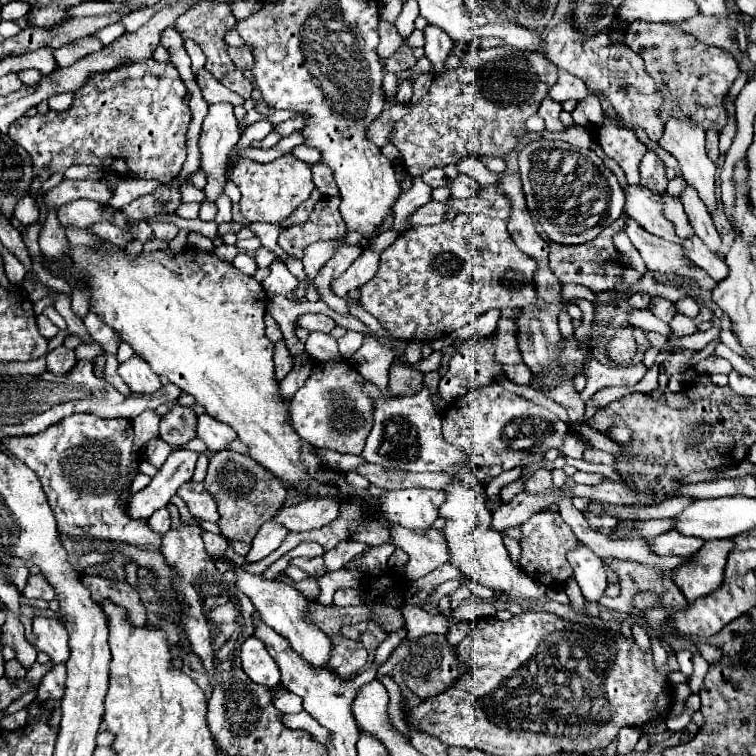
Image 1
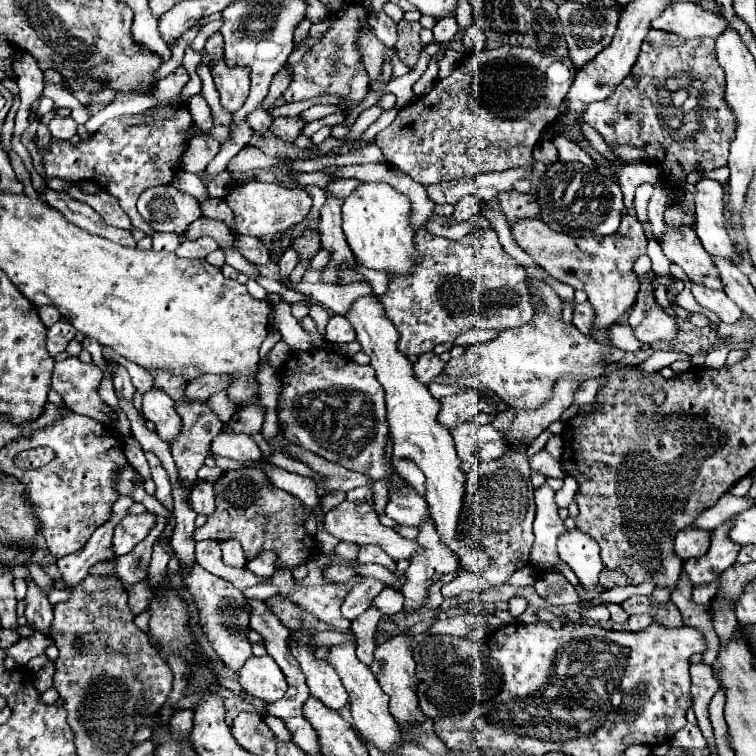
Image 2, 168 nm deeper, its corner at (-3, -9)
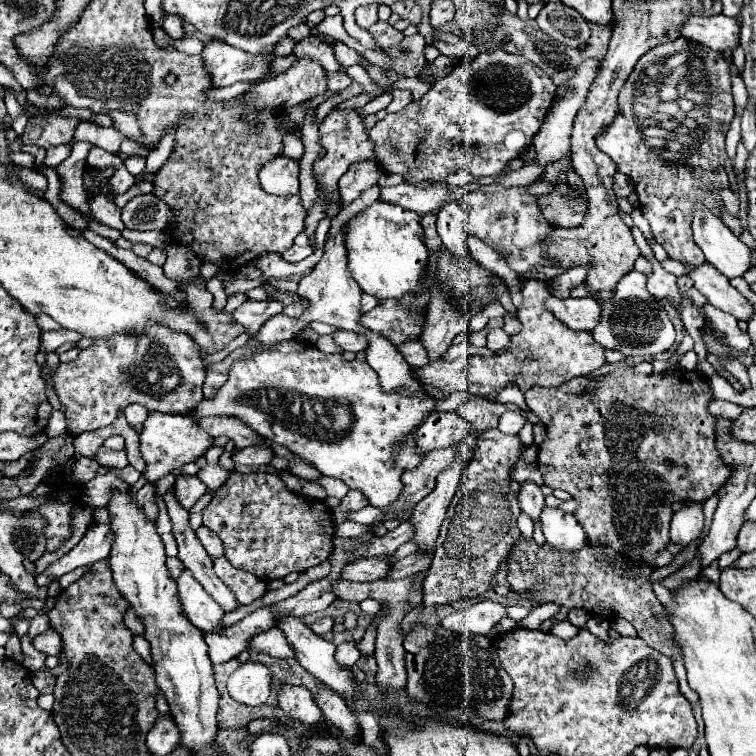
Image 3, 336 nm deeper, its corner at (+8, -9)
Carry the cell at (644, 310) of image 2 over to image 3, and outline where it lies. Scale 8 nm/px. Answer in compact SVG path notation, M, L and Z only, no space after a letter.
M632 270L630 274L624 274L624 278L620 278L614 298L604 302L600 322L598 322L596 330L592 330L592 336L600 346L618 350L624 356L652 358L656 354L666 352L674 344L676 332L674 332L674 326L672 326L666 310L646 290L646 276Z

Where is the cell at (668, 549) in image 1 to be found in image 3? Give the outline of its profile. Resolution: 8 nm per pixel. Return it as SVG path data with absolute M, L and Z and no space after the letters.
M684 502L684 508L672 516L670 540L674 544L688 546L690 542L694 542L700 536L704 528L702 506L704 502Z

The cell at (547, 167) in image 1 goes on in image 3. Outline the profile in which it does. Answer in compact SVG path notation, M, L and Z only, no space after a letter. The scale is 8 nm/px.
M556 184L552 194L540 196L540 206L544 216L562 228L580 226L588 210L588 202L582 200L580 194L568 184Z

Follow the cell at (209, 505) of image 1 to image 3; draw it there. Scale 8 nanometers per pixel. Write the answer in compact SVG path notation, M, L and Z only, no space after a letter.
M176 474L174 486L172 486L174 498L180 502L180 506L184 506L186 510L190 510L196 500L208 492L208 488L196 478L196 476L186 476L186 474Z

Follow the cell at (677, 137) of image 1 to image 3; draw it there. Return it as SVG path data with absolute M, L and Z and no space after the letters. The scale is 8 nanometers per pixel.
M698 204L694 210L692 230L694 242L702 248L706 260L716 266L716 270L720 270L720 274L724 274L726 278L742 276L750 268L750 248L702 204Z

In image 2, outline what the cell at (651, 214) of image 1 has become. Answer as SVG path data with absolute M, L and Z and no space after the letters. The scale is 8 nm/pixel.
M665 224L665 232L659 238L659 246L663 254L677 266L681 266L693 282L699 282L713 290L723 290L719 272L715 270L709 254L703 250L693 226L669 226Z

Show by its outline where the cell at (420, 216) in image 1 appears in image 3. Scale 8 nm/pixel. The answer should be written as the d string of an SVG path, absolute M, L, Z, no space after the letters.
M468 236L468 246L470 246L470 250L472 250L472 258L474 258L480 266L484 266L486 270L496 272L496 274L500 274L500 276L504 278L504 282L506 282L506 284L510 286L510 290L512 290L512 304L514 304L516 308L520 308L520 306L522 306L522 292L520 292L520 282L518 282L516 272L512 274L512 270L508 270L506 262L504 262L504 258L498 258L498 252L496 252L496 250L486 248L486 244L480 242L480 240L476 240L474 236Z

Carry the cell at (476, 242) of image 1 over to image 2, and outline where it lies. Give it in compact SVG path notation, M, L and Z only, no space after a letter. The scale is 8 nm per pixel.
M421 228L415 238L417 260L411 274L389 276L389 286L383 296L377 296L385 310L385 316L395 324L399 332L399 352L405 356L419 356L431 352L437 344L455 342L455 338L471 328L493 328L507 330L527 324L533 318L533 306L529 294L525 294L523 266L519 266L499 244L493 228L481 228L467 234L461 240L449 240L429 234Z

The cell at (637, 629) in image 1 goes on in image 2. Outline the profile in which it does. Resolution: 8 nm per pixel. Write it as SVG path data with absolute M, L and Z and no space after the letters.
M635 614L635 616L629 616L627 622L629 622L631 632L641 632L647 626L651 626L651 616L649 614Z

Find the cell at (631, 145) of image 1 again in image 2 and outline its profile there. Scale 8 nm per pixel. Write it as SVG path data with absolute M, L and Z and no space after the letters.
M641 184L635 192L635 214L641 222L647 220L647 202L651 198L653 192L653 184Z

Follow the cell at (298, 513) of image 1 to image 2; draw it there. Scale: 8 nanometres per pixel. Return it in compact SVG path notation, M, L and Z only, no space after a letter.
M345 500L325 514L321 528L339 540L349 540L355 544L379 544L393 560L403 560L403 556L413 558L415 552L419 550L417 540L407 540L395 528L387 528L377 520L373 502L347 502Z

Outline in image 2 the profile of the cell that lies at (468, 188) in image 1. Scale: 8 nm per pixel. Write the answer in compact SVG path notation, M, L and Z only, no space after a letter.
M461 198L457 204L455 204L455 212L453 212L453 218L457 222L463 222L463 220L469 220L473 214L479 212L479 200L477 198Z

